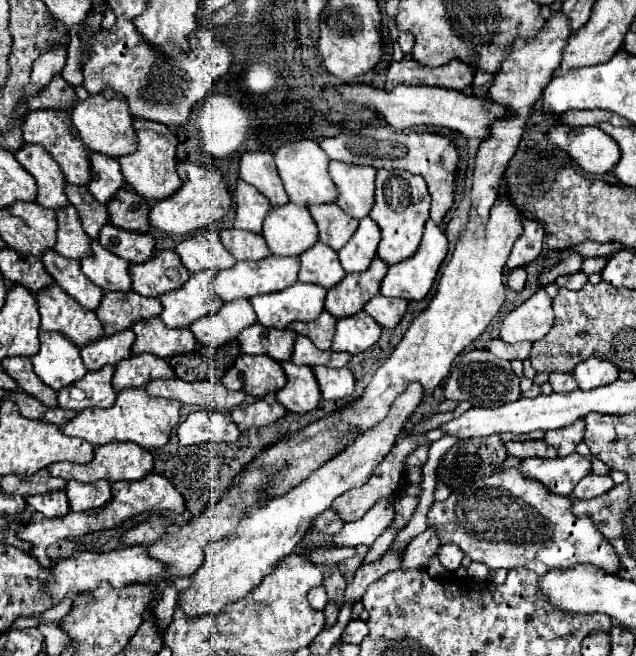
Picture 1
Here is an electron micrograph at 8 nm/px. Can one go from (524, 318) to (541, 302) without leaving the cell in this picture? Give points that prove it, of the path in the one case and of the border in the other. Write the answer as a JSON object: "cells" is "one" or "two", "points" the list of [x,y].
{"cells":"one","points":[[530,305]]}

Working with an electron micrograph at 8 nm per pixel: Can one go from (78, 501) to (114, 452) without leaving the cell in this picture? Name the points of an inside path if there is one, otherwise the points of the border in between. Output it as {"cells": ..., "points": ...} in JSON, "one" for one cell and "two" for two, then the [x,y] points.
{"cells":"two","points":[[68,482],[70,480],[75,480],[81,483],[96,483],[97,481],[105,480],[109,481],[109,483],[112,483]]}

